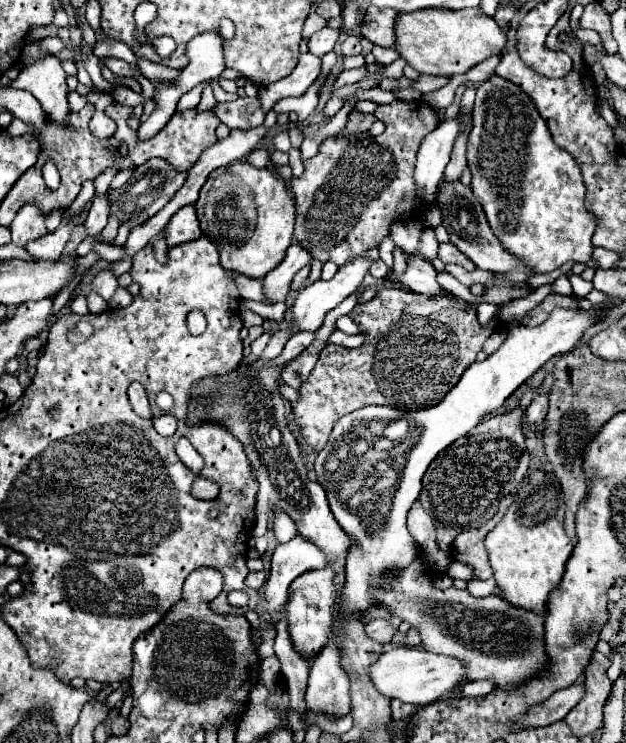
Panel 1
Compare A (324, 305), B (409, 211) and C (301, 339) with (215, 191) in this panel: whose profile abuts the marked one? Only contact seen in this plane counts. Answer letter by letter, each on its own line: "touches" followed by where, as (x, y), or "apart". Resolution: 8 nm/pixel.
A: apart
B: touches (294, 210)
C: apart

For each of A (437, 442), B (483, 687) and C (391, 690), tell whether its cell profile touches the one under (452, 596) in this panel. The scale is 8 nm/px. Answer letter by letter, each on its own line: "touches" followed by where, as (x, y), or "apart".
A: touches (383, 577)
B: touches (483, 679)
C: touches (450, 655)

